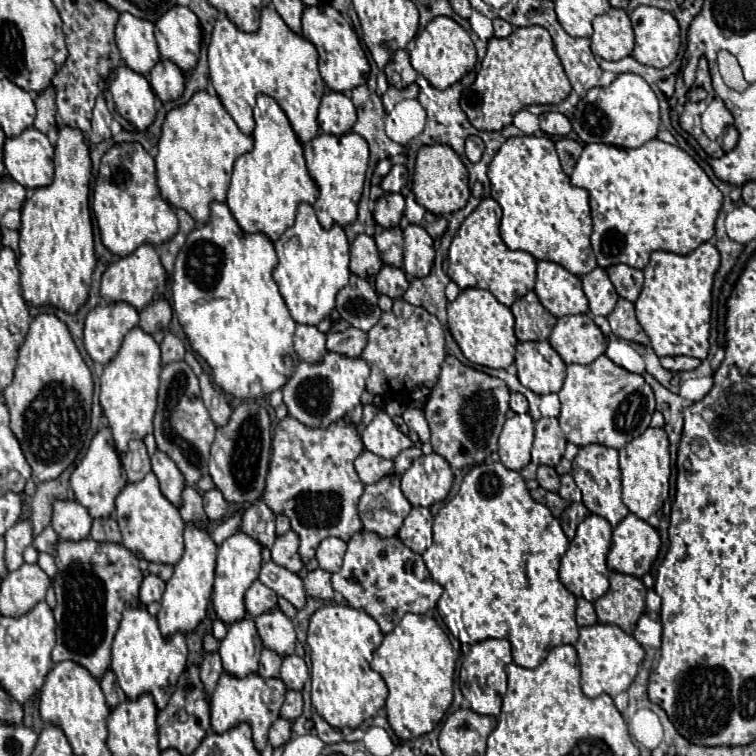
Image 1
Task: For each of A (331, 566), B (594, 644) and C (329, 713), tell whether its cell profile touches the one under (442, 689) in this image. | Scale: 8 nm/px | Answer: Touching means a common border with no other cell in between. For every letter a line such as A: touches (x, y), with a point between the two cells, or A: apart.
A: apart
B: apart
C: touches (378, 672)

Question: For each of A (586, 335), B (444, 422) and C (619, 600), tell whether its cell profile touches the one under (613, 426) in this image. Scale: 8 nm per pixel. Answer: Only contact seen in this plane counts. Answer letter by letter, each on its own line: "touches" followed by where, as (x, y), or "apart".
A: touches (587, 363)
B: apart
C: apart

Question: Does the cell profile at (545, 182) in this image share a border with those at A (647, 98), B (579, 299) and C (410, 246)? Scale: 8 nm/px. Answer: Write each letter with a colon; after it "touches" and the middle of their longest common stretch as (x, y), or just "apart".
A: apart
B: touches (561, 266)
C: apart

